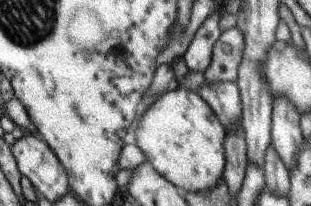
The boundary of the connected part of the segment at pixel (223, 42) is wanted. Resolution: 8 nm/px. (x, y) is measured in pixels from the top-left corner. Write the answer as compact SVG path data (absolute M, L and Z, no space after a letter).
M238 27L222 32L212 47L210 65L204 69L203 81L208 85L235 82L238 63L242 57L242 45L244 35Z

